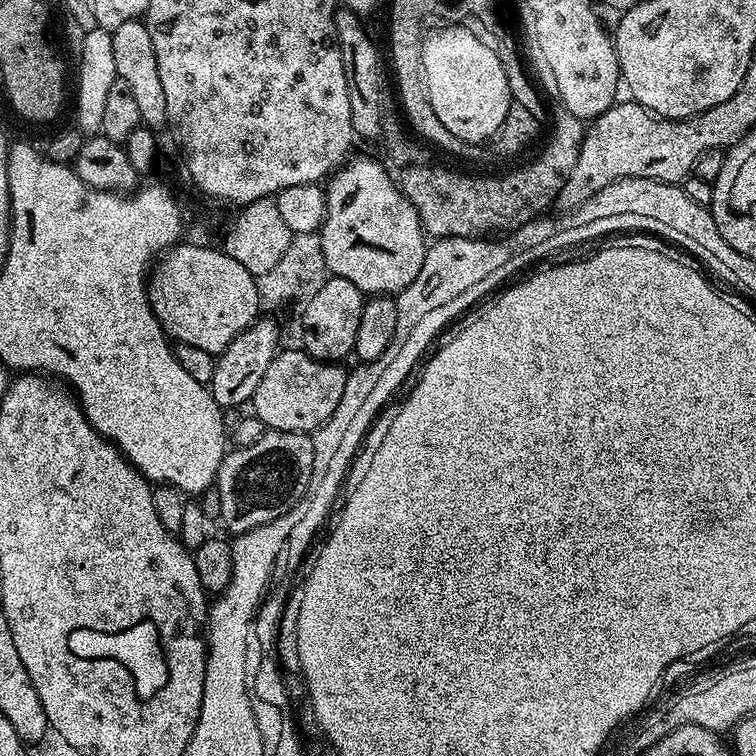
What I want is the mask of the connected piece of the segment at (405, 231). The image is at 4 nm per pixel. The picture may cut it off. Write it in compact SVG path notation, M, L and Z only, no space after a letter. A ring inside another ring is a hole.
M356 156L345 163L344 167L337 172L333 172L326 184L326 214L324 215L324 225L320 227L319 235L321 240L322 254L325 256L325 266L331 275L338 278L346 278L346 282L354 282L354 286L358 286L358 290L367 294L369 297L374 296L392 296L403 292L406 286L410 286L410 282L414 282L414 278L418 278L418 270L422 270L422 262L424 261L424 253L426 251L426 233L418 218L418 210L414 210L414 206L408 201L408 197L404 195L401 185L392 181L392 176L375 160L372 156Z

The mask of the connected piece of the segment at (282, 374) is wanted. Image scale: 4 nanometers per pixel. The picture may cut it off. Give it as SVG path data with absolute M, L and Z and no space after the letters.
M303 350L297 352L277 351L270 362L262 382L250 401L251 411L264 423L265 429L273 432L313 433L334 414L349 374L347 367L327 360L315 360Z

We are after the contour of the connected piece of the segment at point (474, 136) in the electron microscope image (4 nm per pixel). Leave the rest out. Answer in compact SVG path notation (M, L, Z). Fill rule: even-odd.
M440 26L425 35L424 49L420 51L422 79L428 90L430 106L434 106L434 114L438 114L442 126L464 143L480 146L483 140L491 141L500 131L502 122L506 122L506 110L510 110L514 101L506 82L506 70L502 70L502 62L498 62L498 54L483 44L471 27L456 27Z

